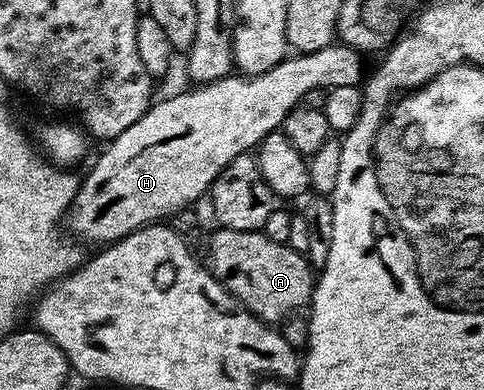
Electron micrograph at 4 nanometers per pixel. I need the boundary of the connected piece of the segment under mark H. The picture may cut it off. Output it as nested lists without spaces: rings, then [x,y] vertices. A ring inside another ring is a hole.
[[[333,43],[313,53],[289,56],[266,73],[229,75],[217,81],[197,84],[192,87],[196,89],[176,93],[165,101],[157,100],[146,111],[146,115],[142,115],[142,119],[134,123],[134,127],[126,127],[122,135],[107,142],[103,146],[104,154],[93,163],[88,174],[83,174],[80,190],[68,206],[67,232],[85,246],[103,247],[114,241],[121,241],[144,225],[163,222],[168,219],[164,217],[182,212],[187,205],[194,204],[203,193],[205,196],[211,190],[218,175],[222,175],[224,168],[234,158],[255,150],[266,135],[277,132],[291,109],[303,102],[306,91],[359,86],[366,77],[363,59],[365,58],[359,49],[343,43]]]

